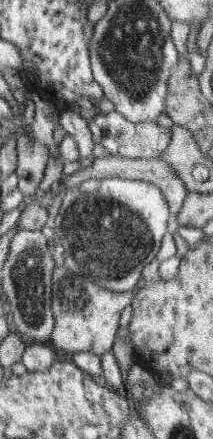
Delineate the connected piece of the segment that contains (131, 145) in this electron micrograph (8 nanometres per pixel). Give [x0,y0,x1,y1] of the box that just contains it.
[87,111,171,160]

